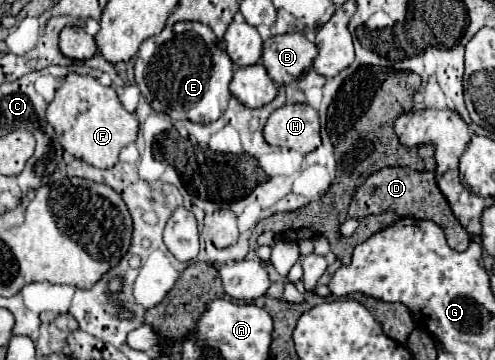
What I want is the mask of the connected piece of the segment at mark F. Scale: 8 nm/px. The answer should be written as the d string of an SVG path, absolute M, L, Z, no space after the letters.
M75 72L67 74L57 88L53 102L47 108L47 122L53 126L67 152L95 168L111 168L119 158L119 150L135 142L139 130L137 116L123 108L113 88L99 84L93 76Z

